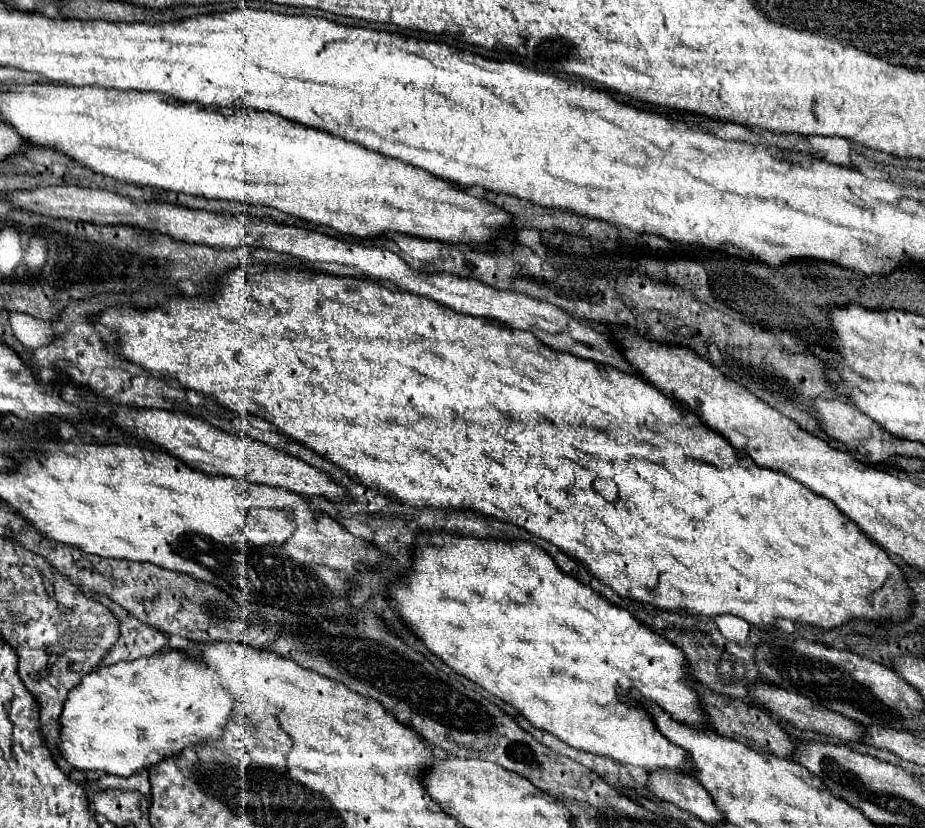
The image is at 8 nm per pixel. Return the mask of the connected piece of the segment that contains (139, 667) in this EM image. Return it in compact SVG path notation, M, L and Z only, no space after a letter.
M164 647L150 657L138 657L134 661L118 661L108 667L98 667L82 677L80 685L70 691L68 701L60 717L62 723L62 757L82 771L106 771L110 775L128 777L140 769L148 769L162 759L178 755L184 747L206 743L224 733L226 723L234 713L234 701L230 693L220 685L214 669L206 667L200 659L186 655L184 651Z

